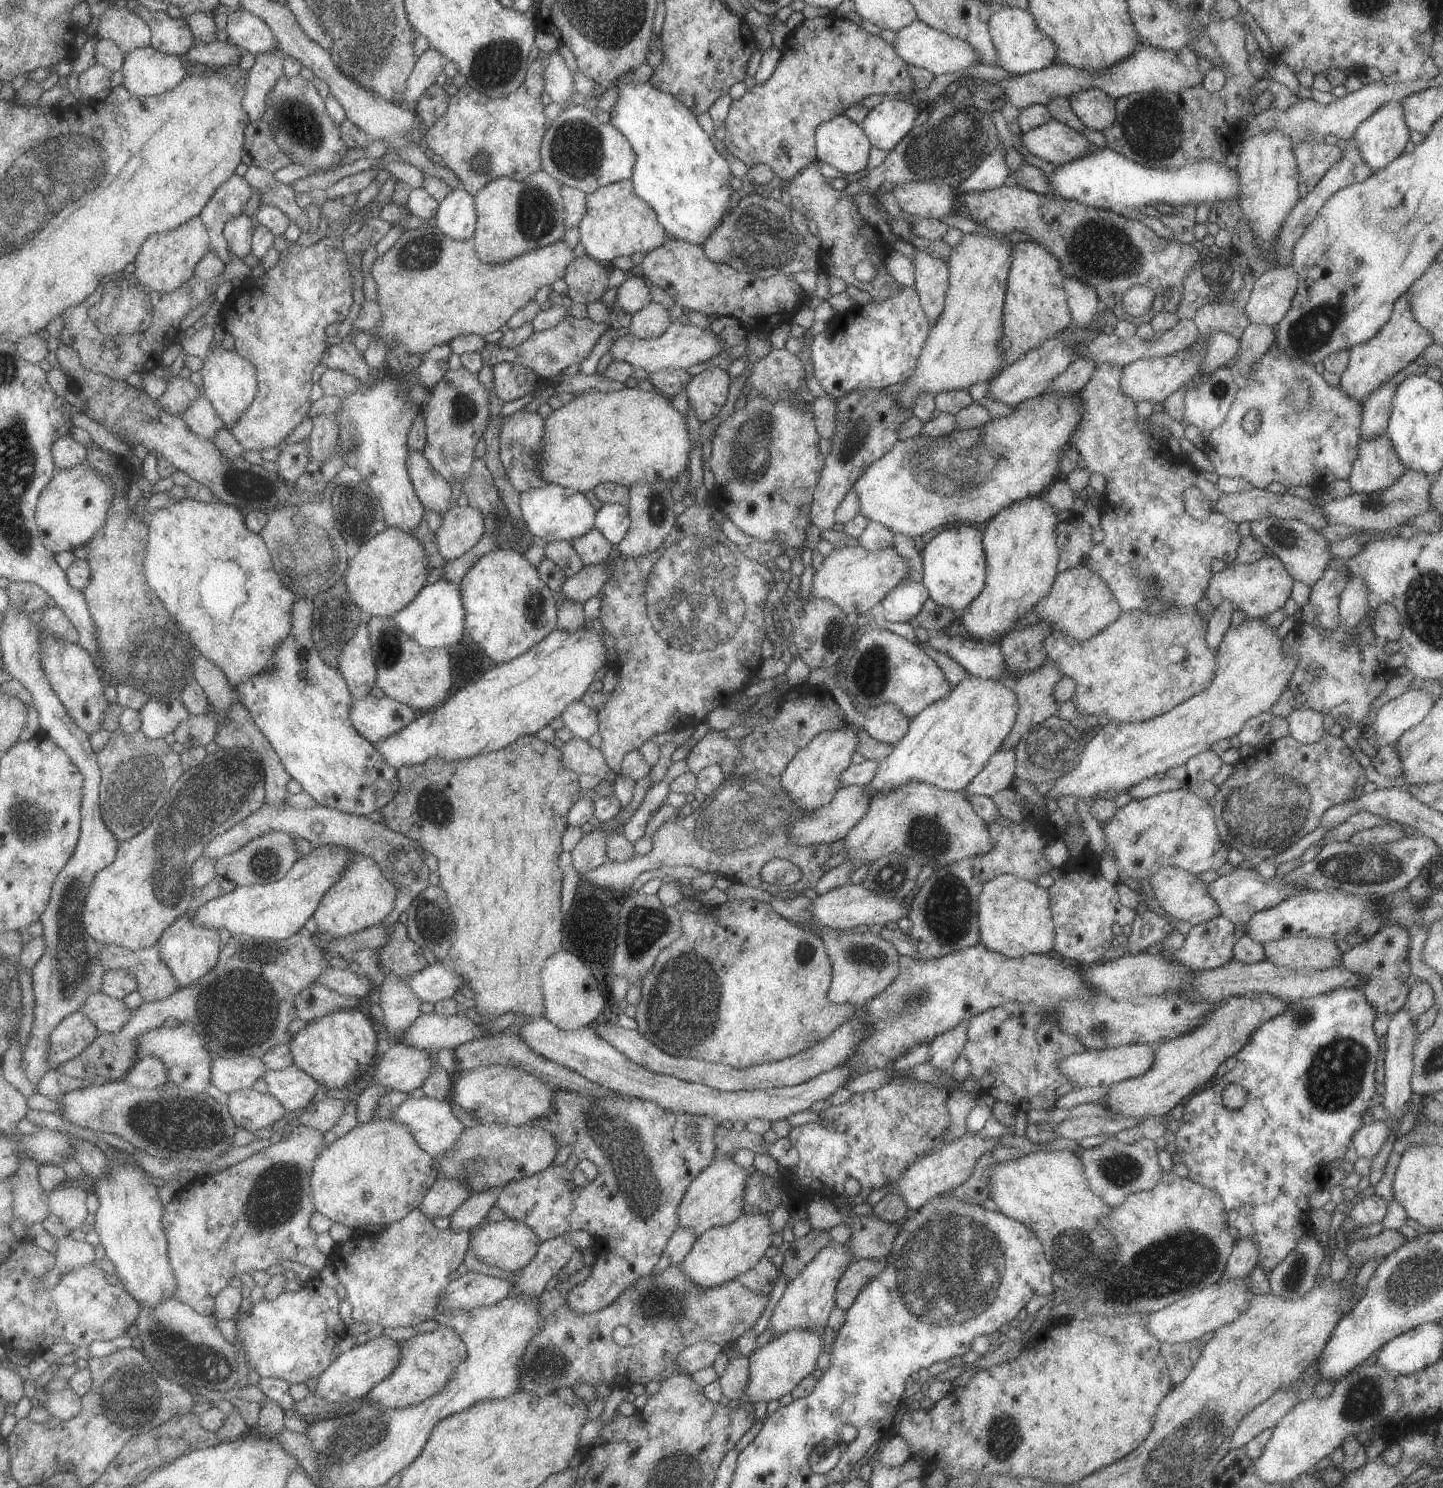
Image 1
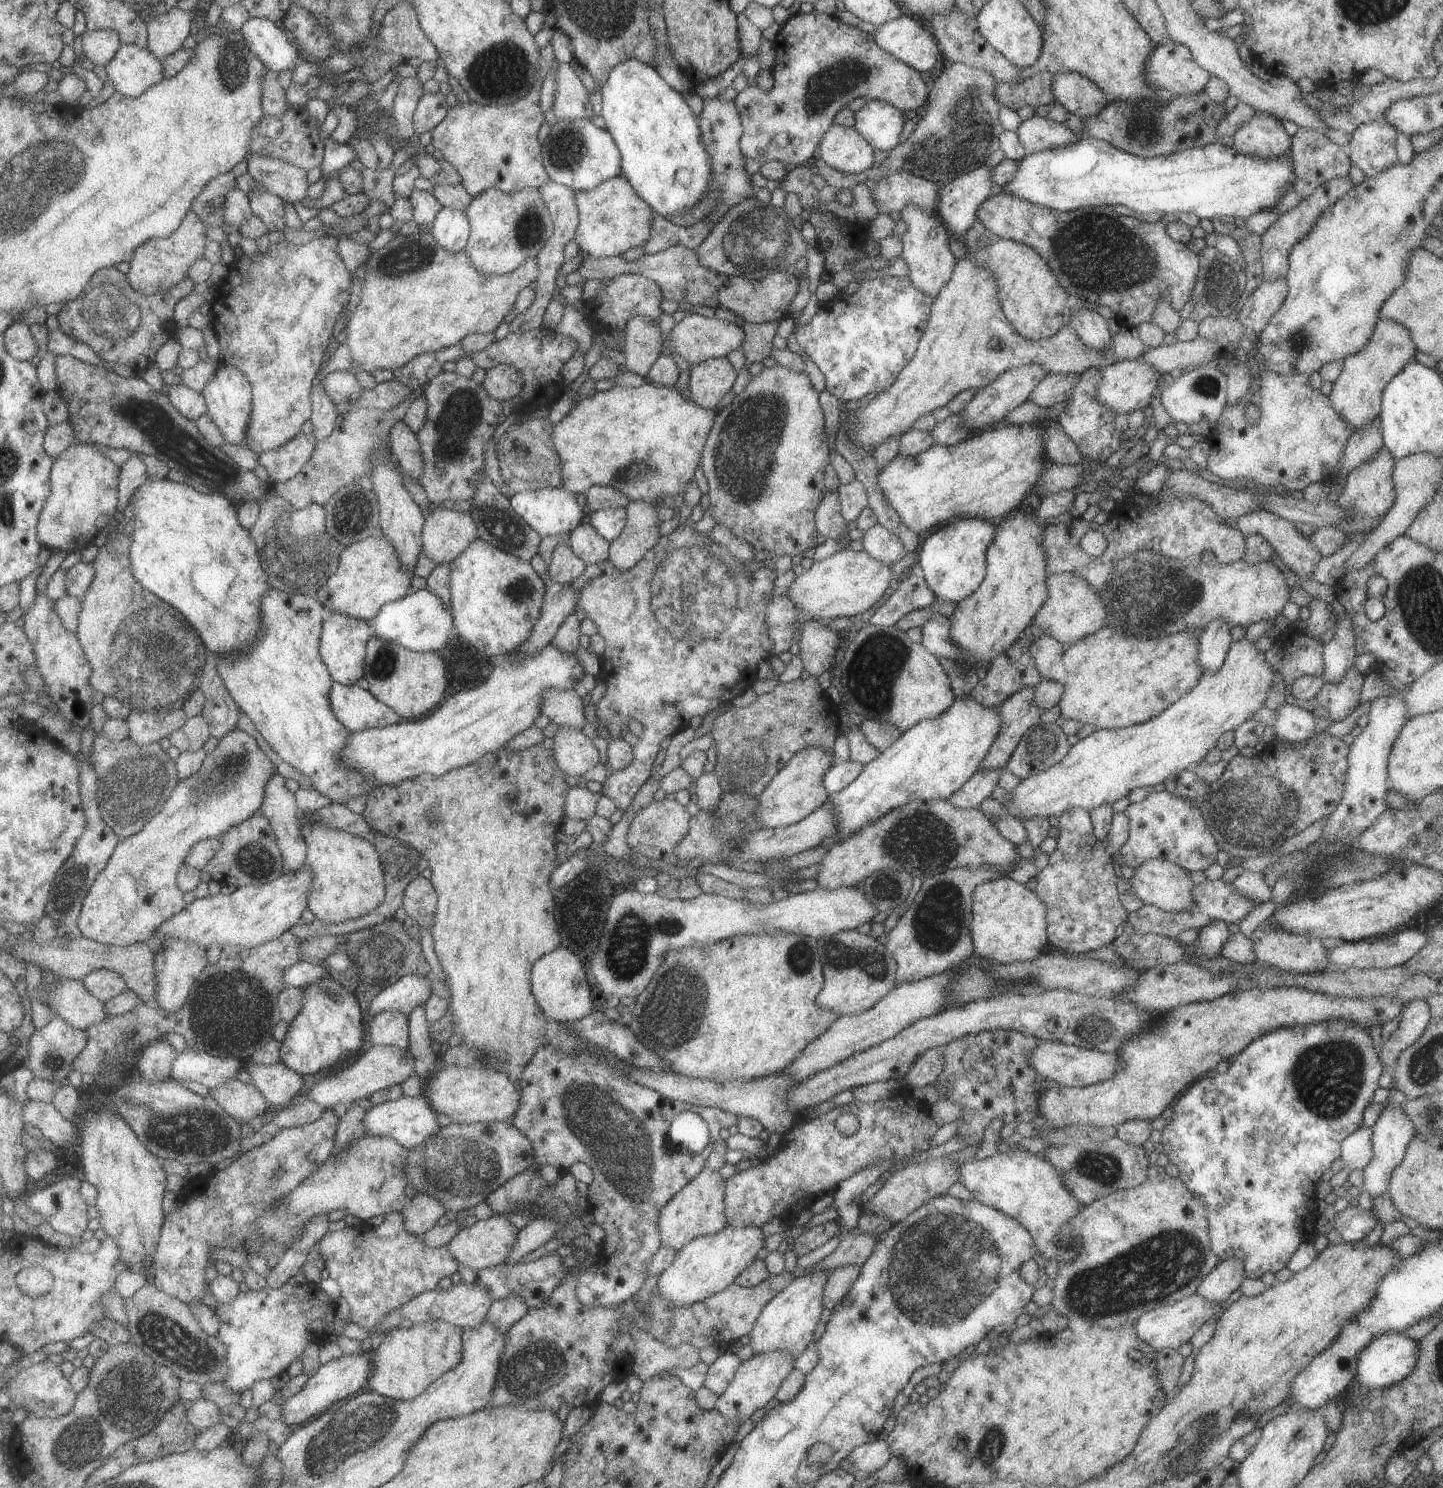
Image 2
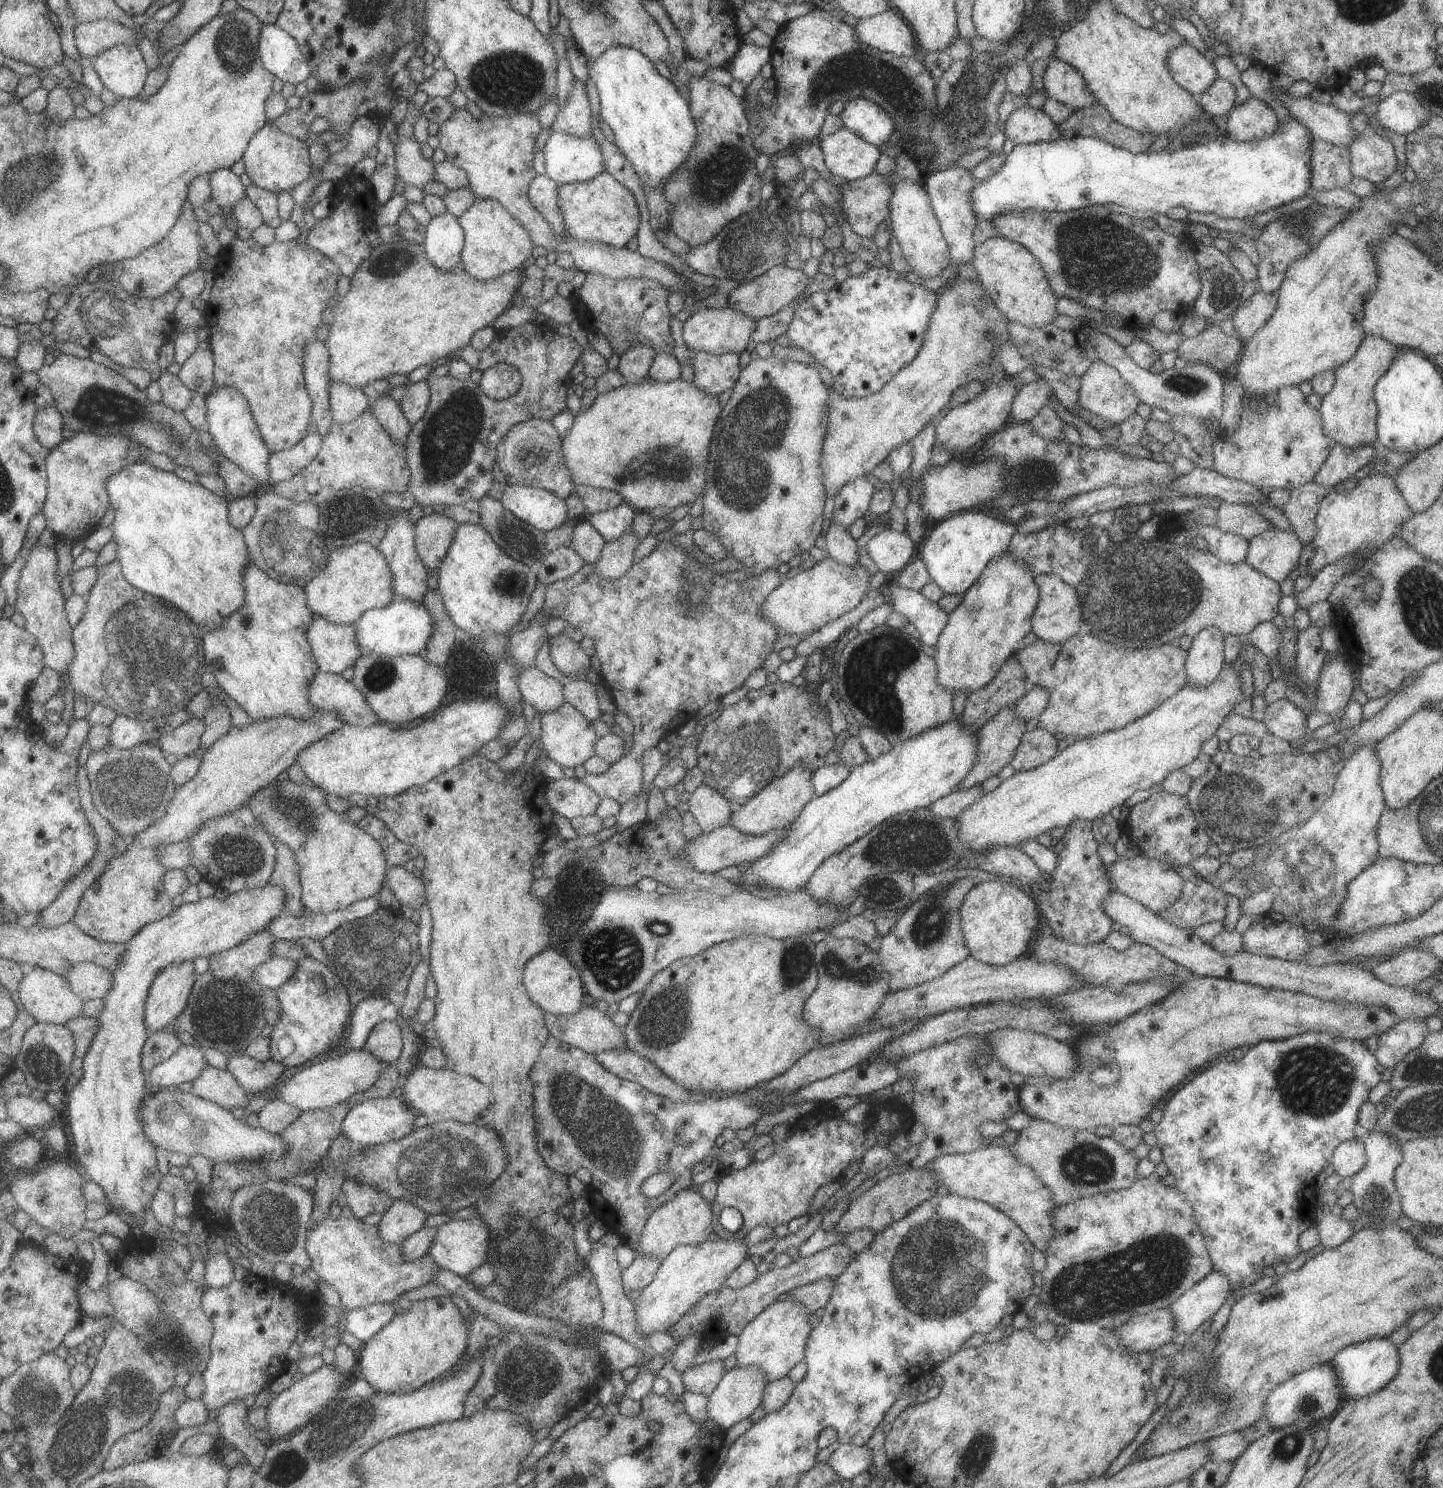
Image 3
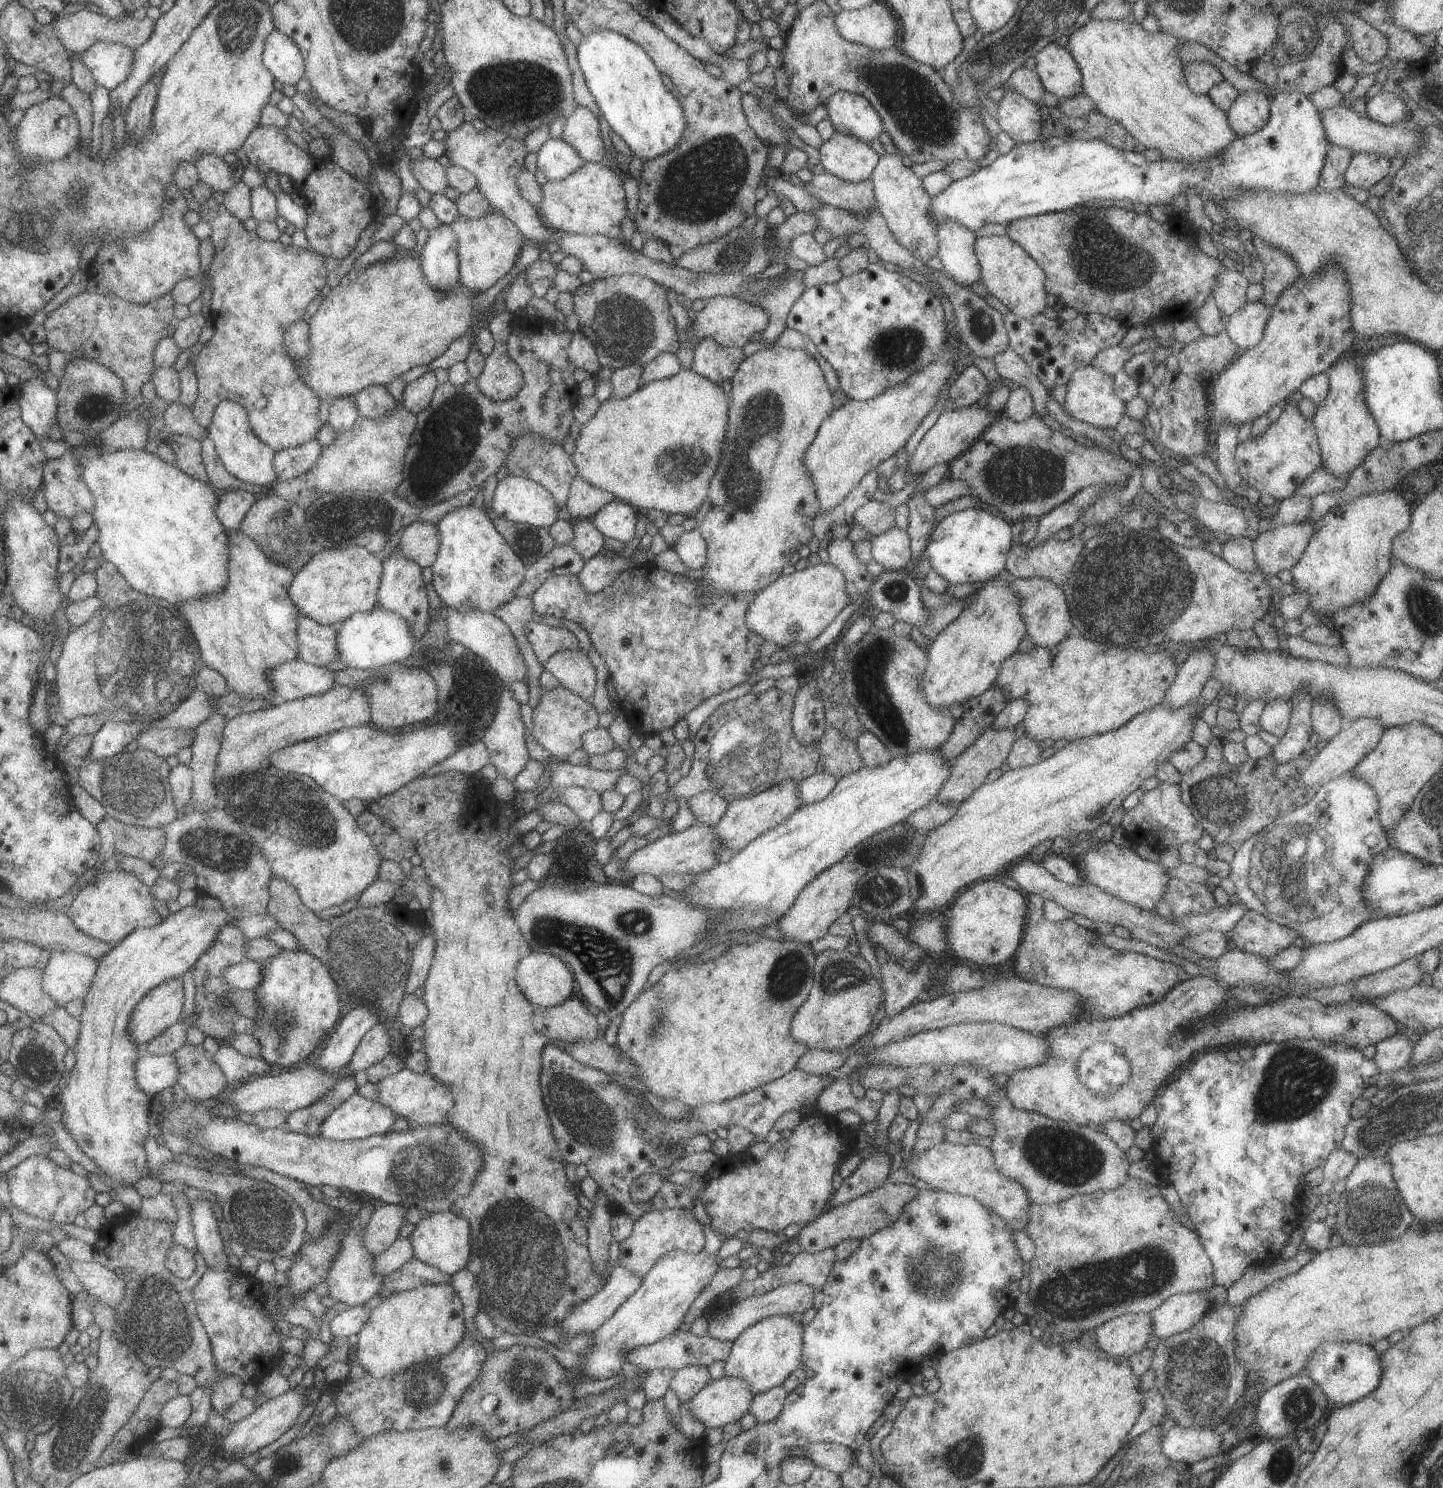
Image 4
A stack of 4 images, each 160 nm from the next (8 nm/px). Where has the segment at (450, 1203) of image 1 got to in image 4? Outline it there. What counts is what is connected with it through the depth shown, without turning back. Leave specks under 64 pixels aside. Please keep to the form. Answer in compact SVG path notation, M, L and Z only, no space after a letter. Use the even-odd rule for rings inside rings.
M389 1202L384 1203L380 1208L374 1209L371 1212L371 1218L366 1220L365 1228L365 1238L364 1246L365 1249L368 1249L369 1253L372 1253L374 1256L388 1250L400 1234L400 1228L407 1224L406 1219L407 1208L402 1205L391 1205Z

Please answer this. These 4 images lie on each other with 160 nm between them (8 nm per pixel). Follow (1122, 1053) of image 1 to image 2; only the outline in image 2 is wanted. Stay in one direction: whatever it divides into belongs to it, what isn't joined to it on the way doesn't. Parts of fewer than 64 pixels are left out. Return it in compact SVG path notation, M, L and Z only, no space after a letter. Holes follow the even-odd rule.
M1042 1041L1033 1050L1031 1067L1040 1076L1054 1080L1065 1087L1087 1087L1107 1080L1112 1080L1123 1067L1120 1055L1117 1052L1103 1053L1098 1049L1083 1049L1058 1041Z

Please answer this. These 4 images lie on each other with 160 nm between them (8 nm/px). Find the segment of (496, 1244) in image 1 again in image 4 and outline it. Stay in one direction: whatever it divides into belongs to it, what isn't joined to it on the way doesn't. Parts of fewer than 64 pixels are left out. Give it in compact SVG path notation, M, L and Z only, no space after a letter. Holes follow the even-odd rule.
M451 1211L431 1212L430 1216L424 1218L416 1226L416 1230L409 1236L416 1259L435 1266L450 1276L467 1266L471 1258L473 1242L471 1241L471 1226L466 1219Z

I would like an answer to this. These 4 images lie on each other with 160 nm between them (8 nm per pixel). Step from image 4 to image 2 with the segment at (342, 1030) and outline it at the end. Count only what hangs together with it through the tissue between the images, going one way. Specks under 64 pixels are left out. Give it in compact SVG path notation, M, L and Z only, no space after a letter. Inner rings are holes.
M404 975L393 985L386 986L372 1000L368 1011L374 1016L382 1011L399 1010L408 1016L432 995L432 982L426 975Z

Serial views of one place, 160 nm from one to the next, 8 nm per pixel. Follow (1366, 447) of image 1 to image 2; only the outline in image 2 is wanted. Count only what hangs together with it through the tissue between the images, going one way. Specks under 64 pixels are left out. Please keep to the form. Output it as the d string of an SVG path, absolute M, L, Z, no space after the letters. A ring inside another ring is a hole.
M1383 449L1369 458L1368 461L1351 470L1346 476L1345 487L1334 503L1345 508L1349 514L1340 525L1336 526L1347 534L1347 540L1352 533L1371 531L1395 503L1395 484L1393 481L1395 460L1388 450Z

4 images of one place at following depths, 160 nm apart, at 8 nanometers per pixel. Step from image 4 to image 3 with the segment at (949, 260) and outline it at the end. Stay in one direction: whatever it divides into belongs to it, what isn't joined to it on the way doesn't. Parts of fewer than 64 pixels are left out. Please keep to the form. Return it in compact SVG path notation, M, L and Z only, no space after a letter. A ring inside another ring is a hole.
M950 167L946 170L930 172L924 178L924 187L927 190L930 204L941 224L941 231L949 244L951 264L973 262L975 242L972 239L972 231L979 222L973 209L973 188L978 180L964 167Z

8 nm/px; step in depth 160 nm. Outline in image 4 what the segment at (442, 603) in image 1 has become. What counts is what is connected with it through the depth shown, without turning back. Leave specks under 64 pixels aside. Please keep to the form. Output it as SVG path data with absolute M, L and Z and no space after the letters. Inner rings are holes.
M380 606L373 611L354 613L338 626L339 660L348 667L374 668L383 664L404 663L417 652L418 644L408 621L401 614Z

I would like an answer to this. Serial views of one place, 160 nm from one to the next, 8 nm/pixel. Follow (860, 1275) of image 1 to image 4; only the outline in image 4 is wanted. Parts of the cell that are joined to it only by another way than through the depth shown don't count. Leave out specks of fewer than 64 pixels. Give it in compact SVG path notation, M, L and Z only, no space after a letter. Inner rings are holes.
M790 1283L772 1289L766 1294L741 1300L728 1308L728 1310L723 1312L717 1310L717 1312L708 1317L710 1324L709 1334L712 1338L721 1341L734 1342L744 1330L763 1318L784 1315L790 1315L793 1318L801 1317L808 1308L813 1306L814 1292L816 1291L818 1289L812 1285Z

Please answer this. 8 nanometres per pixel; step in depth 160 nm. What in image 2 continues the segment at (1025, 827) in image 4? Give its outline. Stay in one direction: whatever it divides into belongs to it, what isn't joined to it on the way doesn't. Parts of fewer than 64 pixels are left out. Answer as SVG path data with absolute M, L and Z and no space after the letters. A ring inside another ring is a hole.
M1247 637L1233 641L1222 666L1218 670L1204 672L1198 684L1164 712L1131 727L1099 729L1093 732L1072 745L1070 752L1059 763L1030 778L1021 779L1018 787L1011 791L1011 800L1002 803L1003 807L1020 820L1024 817L1059 818L1065 810L1076 807L1090 812L1096 806L1114 804L1116 800L1128 796L1136 787L1152 787L1177 775L1179 771L1191 769L1196 763L1204 762L1207 754L1217 746L1222 734L1234 732L1265 706L1268 693L1275 683L1275 672L1267 661L1265 652L1256 647L1256 642Z

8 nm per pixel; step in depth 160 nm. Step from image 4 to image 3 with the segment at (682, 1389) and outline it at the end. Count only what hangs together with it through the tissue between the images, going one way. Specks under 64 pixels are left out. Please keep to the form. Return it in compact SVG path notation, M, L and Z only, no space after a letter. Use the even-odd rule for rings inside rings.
M718 1359L701 1365L690 1365L681 1375L687 1391L709 1397L716 1390L725 1372L724 1361Z

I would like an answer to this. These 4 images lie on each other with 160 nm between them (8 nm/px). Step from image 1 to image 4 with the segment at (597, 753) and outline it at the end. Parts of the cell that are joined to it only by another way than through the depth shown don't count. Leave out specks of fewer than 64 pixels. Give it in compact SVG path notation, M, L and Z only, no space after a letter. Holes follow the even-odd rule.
M560 686L543 694L542 700L533 709L534 728L532 735L550 755L566 760L573 752L583 746L583 734L598 728L599 714L596 707L578 693Z

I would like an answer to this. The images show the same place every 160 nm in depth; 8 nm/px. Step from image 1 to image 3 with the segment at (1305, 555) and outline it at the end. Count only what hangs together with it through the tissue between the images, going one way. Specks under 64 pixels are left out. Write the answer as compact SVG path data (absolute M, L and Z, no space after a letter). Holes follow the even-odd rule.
M1222 502L1214 525L1221 531L1234 533L1250 540L1257 534L1277 528L1268 521L1254 505Z

